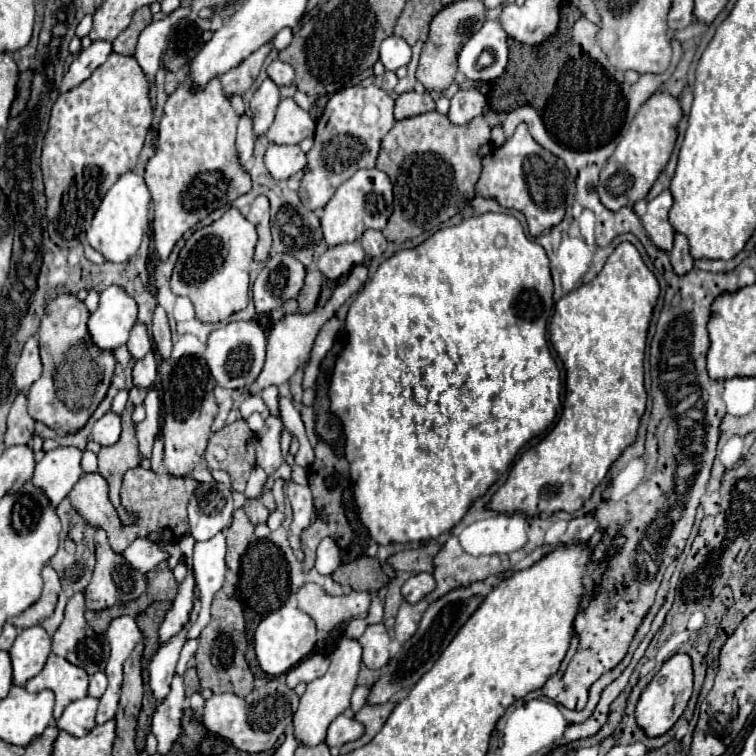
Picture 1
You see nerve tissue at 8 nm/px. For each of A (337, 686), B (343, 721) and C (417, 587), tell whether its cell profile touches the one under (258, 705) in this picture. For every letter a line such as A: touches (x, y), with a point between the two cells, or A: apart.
A: touches (295, 711)
B: apart
C: apart

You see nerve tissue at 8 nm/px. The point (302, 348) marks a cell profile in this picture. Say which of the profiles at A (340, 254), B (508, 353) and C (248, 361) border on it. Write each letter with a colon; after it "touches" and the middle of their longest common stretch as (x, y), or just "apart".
A: touches (354, 267)
B: touches (363, 286)
C: touches (263, 362)

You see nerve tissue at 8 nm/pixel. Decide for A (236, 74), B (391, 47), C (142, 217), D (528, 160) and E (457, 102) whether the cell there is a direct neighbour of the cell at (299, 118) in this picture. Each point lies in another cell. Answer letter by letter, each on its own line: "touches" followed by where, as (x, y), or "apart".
A: apart
B: apart
C: apart
D: apart
E: apart

